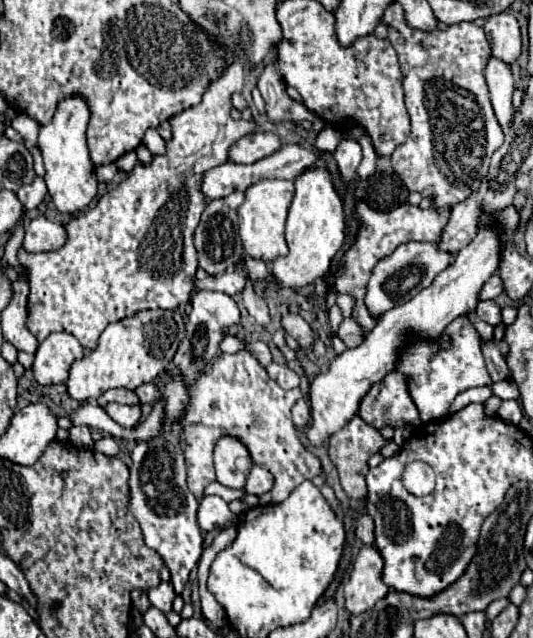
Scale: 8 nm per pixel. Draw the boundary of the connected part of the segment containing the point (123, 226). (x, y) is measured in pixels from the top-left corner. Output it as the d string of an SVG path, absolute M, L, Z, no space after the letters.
M248 25L240 27L238 53L232 65L222 73L222 77L208 87L200 105L194 105L174 117L170 117L172 139L166 141L164 155L152 155L150 163L138 161L128 177L98 199L96 207L72 217L64 223L66 243L54 251L26 253L18 251L18 261L30 267L30 299L28 299L28 331L40 341L54 331L64 331L74 335L84 349L94 349L98 345L100 333L124 317L132 317L146 309L176 309L190 301L194 289L194 273L198 269L198 253L192 245L194 229L206 209L206 195L202 193L202 177L206 171L228 163L230 147L244 135L256 131L256 119L244 121L230 117L230 95L240 91L244 83L244 73L248 71L248 51L252 45L252 33Z

